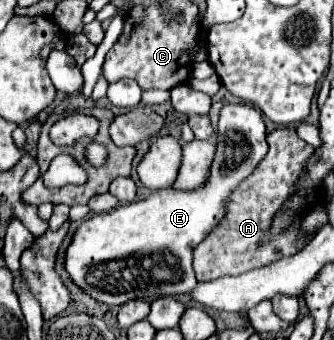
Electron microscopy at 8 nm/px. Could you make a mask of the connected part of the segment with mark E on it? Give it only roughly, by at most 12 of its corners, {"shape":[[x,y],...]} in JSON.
{"shape":[[258,109],[220,111],[202,187],[84,221],[66,271],[122,305],[190,293],[192,251],[268,153]]}

